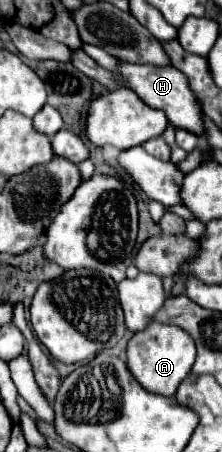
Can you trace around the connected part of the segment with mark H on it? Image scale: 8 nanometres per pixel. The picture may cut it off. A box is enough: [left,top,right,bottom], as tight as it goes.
[116,60,204,136]

